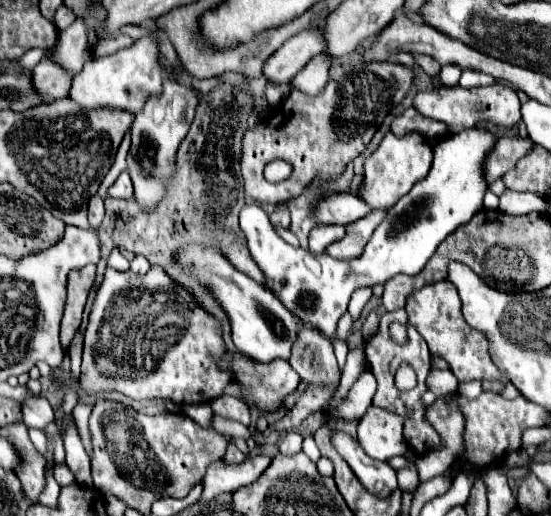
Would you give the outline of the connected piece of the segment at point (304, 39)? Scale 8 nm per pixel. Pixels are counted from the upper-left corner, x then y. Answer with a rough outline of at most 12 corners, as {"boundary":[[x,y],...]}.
{"boundary":[[304,29],[266,59],[268,81],[290,83],[322,53],[318,29]]}

